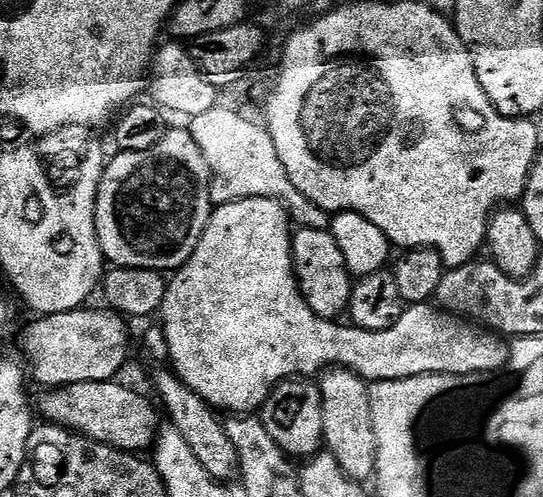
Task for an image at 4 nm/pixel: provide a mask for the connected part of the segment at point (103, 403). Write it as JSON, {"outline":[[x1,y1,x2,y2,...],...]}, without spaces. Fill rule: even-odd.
{"outline":[[123,382,79,383,49,390,45,395,48,396,38,403,38,411,48,418,45,420,49,424,84,435,87,439,113,447,115,451,144,453,140,451,146,450,148,446,151,448,157,442,162,426,161,416,158,411,156,416,147,394,132,391]]}

